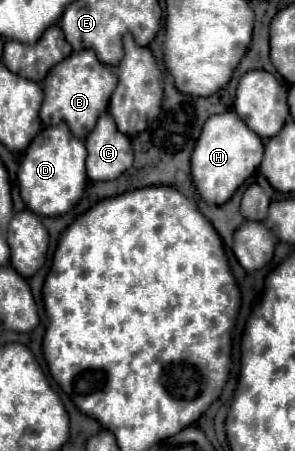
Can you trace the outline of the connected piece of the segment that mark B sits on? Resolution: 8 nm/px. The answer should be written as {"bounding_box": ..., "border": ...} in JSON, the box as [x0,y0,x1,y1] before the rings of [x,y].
{"bounding_box":[40,49,116,139],"border":[[[82,49],[60,61],[56,67],[50,69],[44,81],[44,103],[40,109],[40,119],[44,125],[58,125],[64,121],[72,135],[78,139],[86,139],[86,135],[94,129],[98,115],[106,113],[110,95],[116,87],[116,75],[110,67],[98,61],[92,49]]]}

